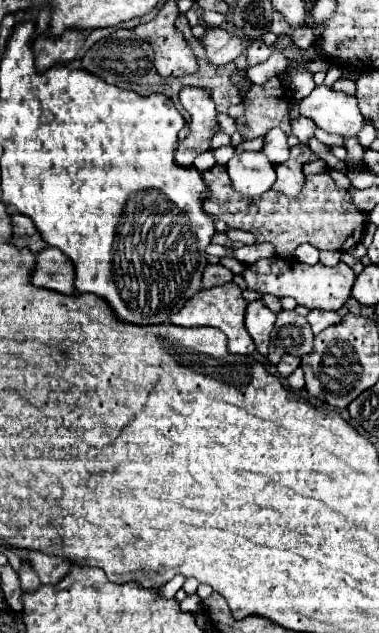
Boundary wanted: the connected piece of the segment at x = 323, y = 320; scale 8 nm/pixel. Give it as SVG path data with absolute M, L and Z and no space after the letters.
M315 309L315 311L309 311L307 321L309 321L313 333L317 335L317 333L321 333L323 329L327 329L329 325L341 323L341 317L339 317L335 311L317 311L317 309Z

